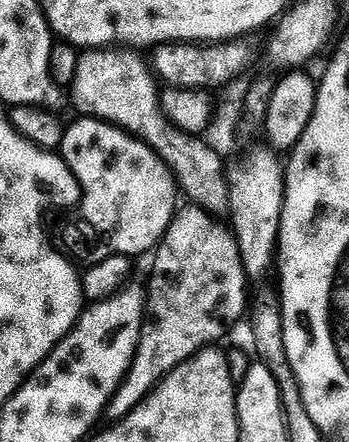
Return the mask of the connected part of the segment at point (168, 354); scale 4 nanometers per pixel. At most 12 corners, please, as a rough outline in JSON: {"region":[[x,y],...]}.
{"region":[[202,207],[166,230],[138,354],[104,415],[213,348],[246,311],[238,241]]}

